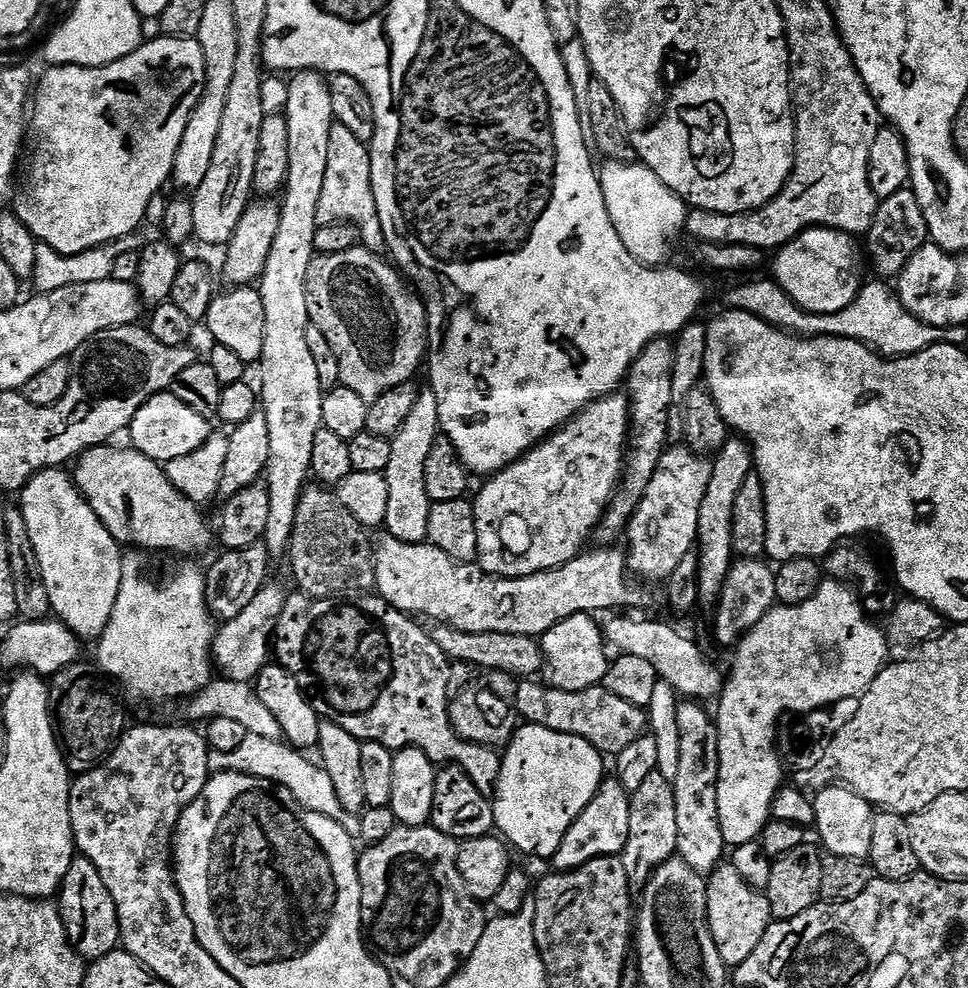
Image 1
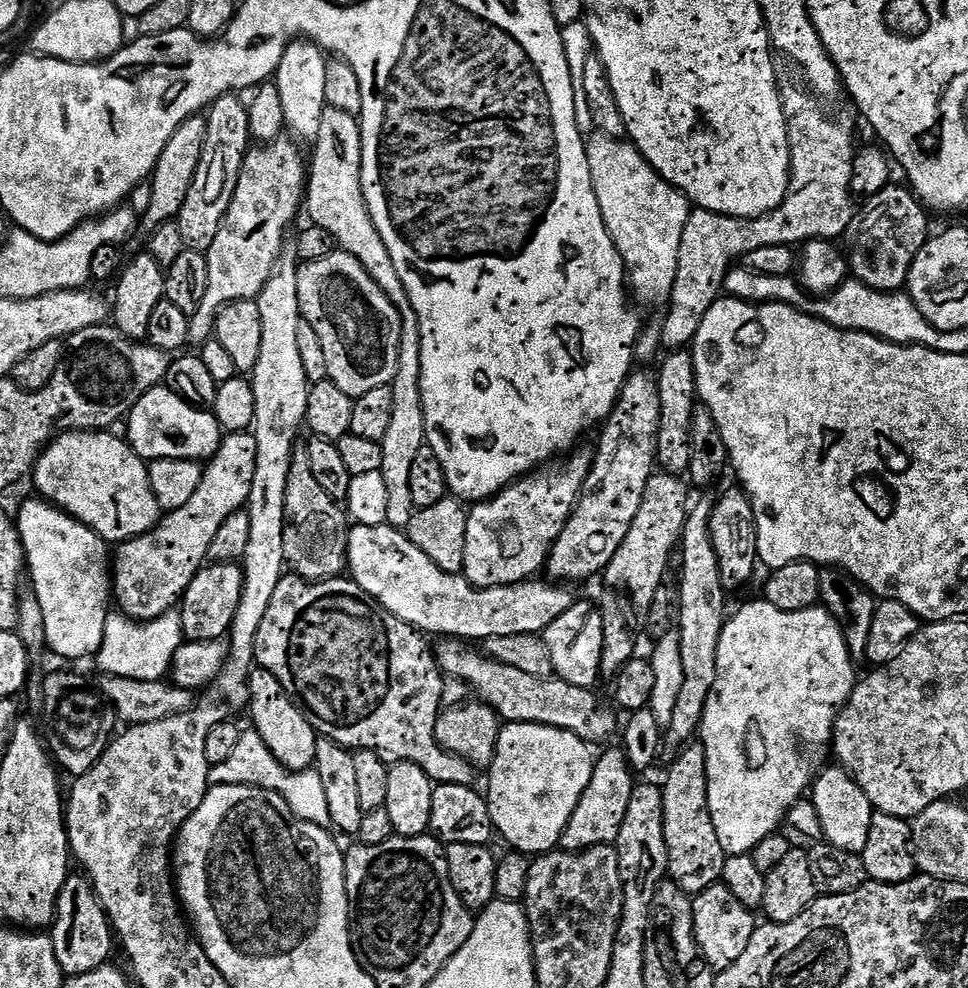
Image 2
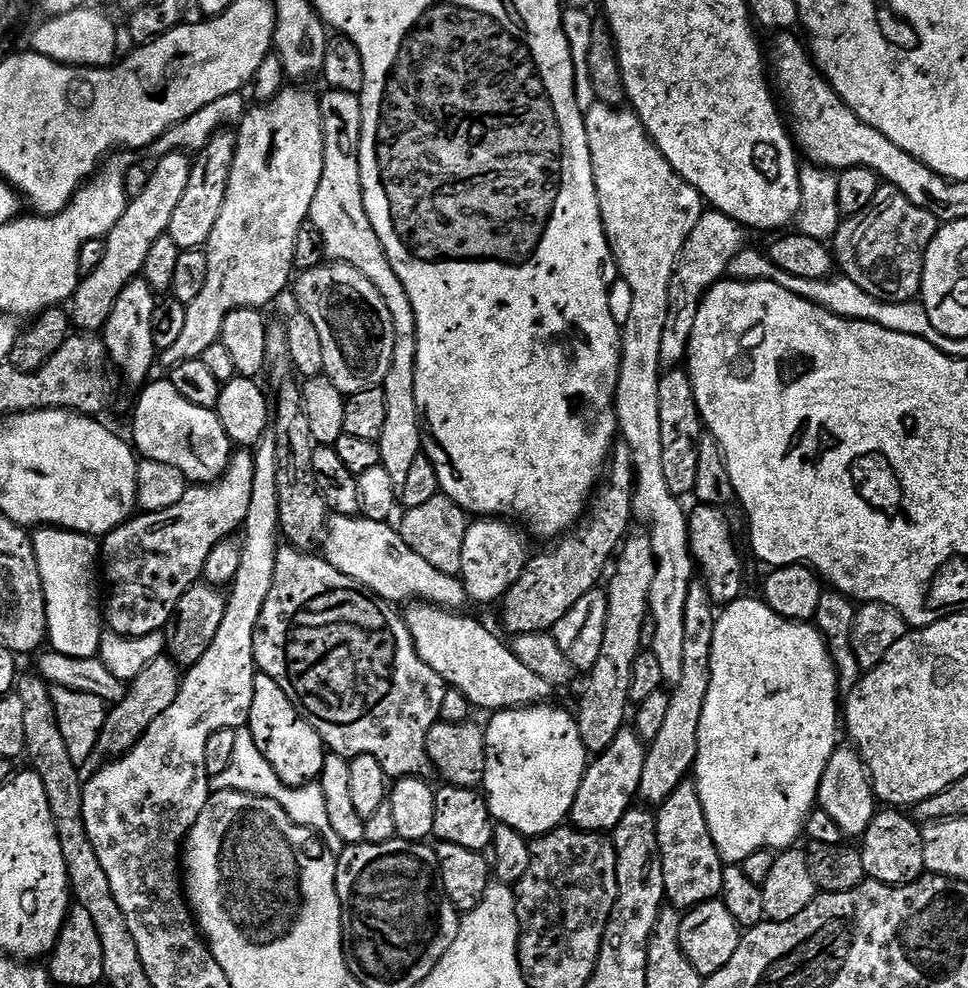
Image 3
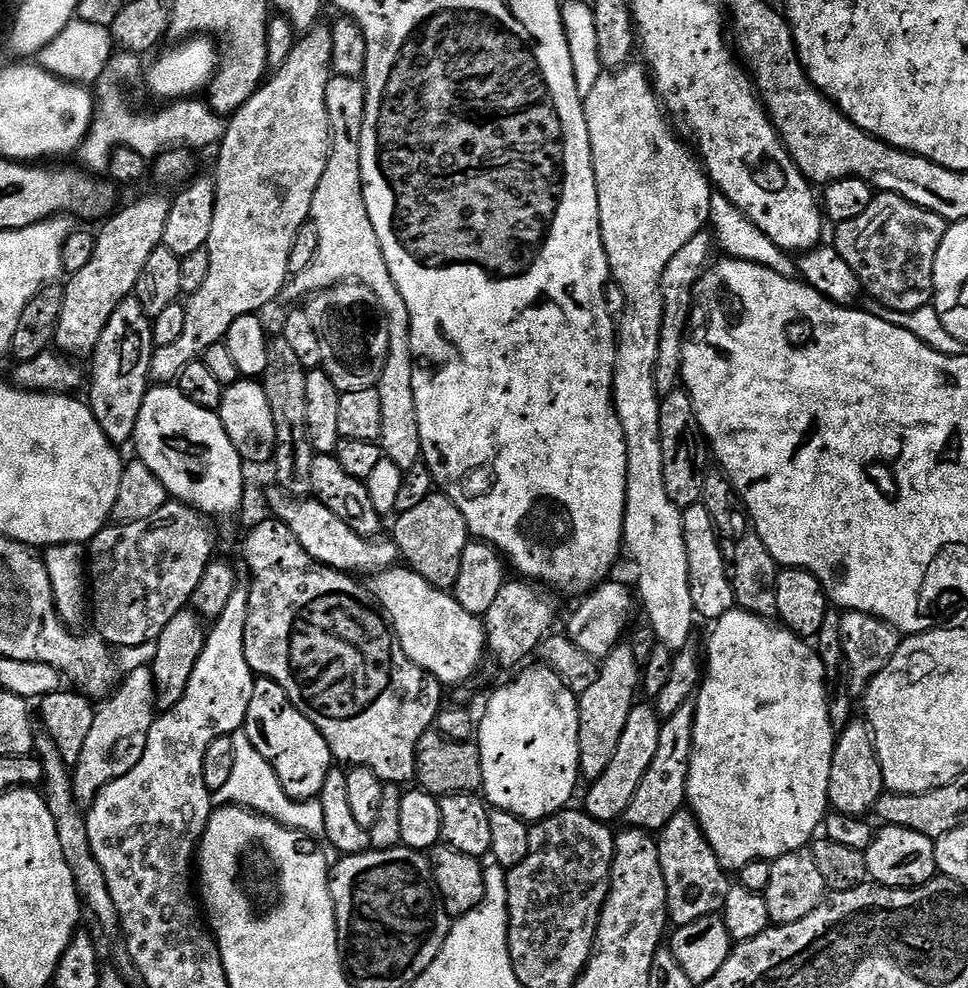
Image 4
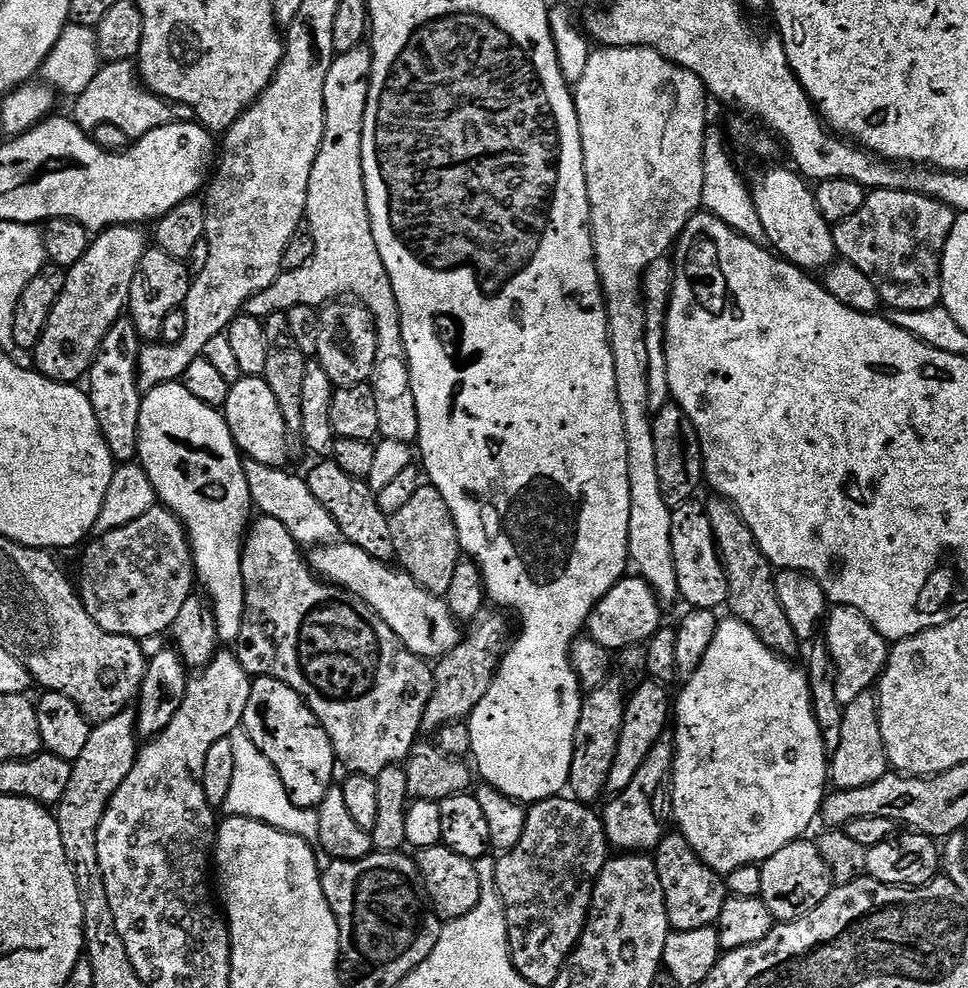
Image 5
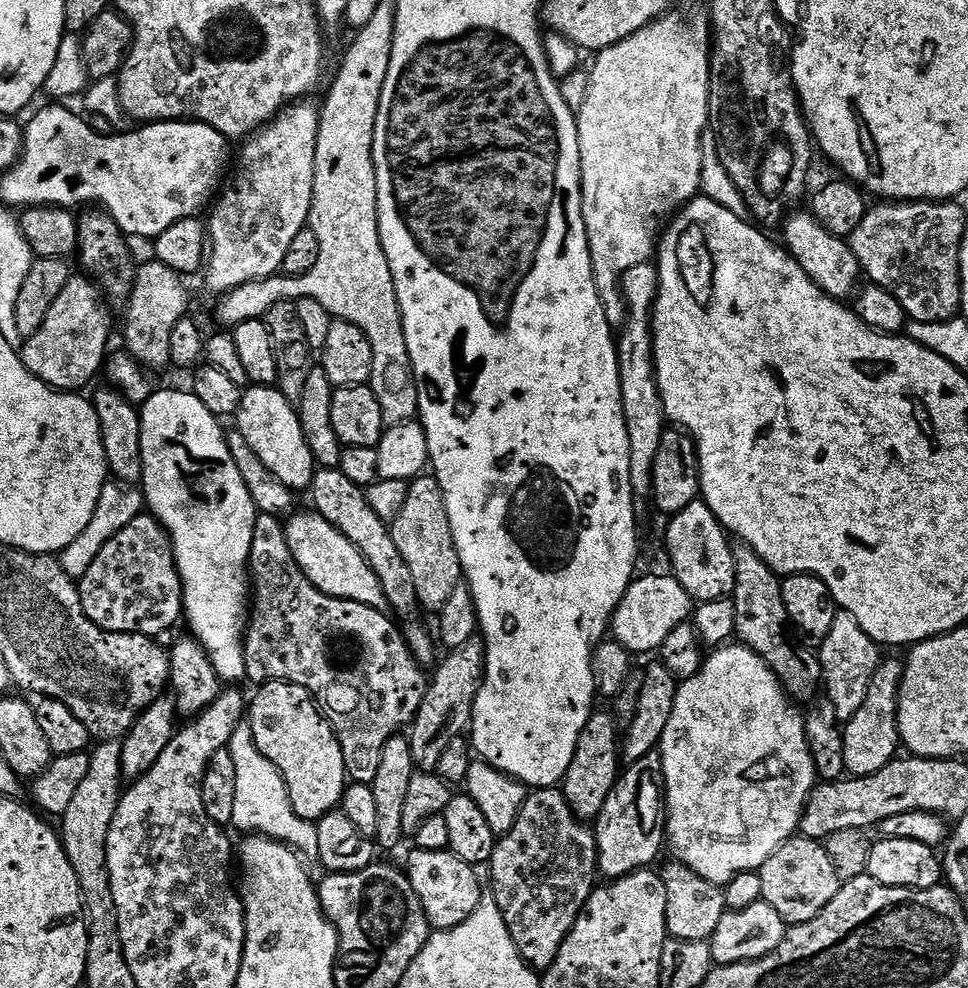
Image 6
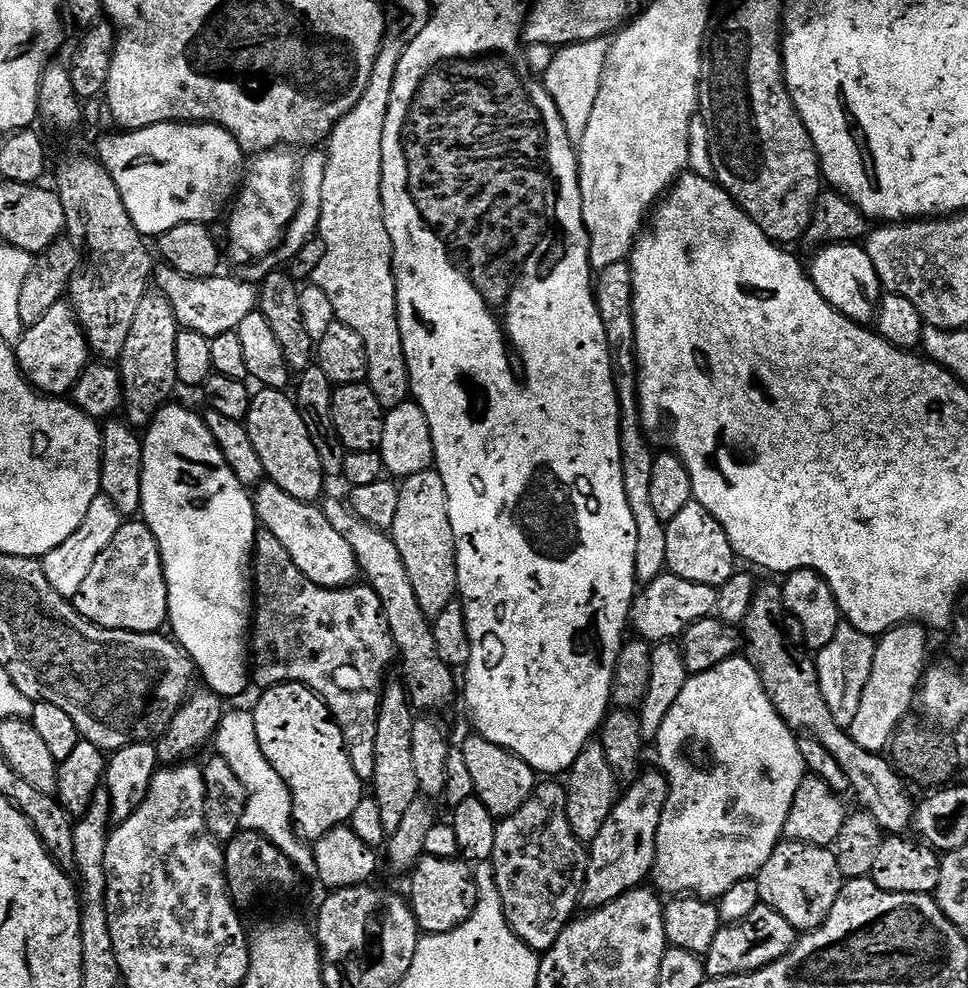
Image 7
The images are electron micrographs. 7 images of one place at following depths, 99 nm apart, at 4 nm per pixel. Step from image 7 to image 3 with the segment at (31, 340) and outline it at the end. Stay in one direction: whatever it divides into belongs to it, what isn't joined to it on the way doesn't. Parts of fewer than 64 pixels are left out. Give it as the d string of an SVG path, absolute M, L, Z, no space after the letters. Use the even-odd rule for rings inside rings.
M183 151L168 153L153 164L148 173L146 190L138 197L129 199L118 226L108 232L104 240L106 254L102 262L98 262L98 270L87 273L72 295L71 323L75 327L77 324L80 327L77 329L85 333L96 334L103 329L104 323L110 318L110 310L114 310L114 302L118 302L118 294L122 294L128 283L143 273L146 257L150 255L154 242L166 235L170 218L174 218L174 209L186 190L186 182L190 182L192 160Z

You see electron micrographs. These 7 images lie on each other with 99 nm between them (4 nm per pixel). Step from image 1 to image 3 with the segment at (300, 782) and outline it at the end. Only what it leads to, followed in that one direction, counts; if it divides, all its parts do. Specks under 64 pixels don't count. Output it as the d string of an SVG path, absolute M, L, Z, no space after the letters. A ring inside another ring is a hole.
M244 734L239 737L234 758L230 758L230 766L226 766L226 770L222 770L222 774L211 777L210 788L212 792L245 792L270 798L274 802L278 802L278 806L282 806L282 810L286 810L286 814L295 824L316 833L333 854L343 852L346 847L342 838L338 838L338 833L330 827L330 817L326 815L326 794L322 794L322 786L319 782L308 784L305 788L286 786L282 782L282 778L278 778L278 774L274 774L274 766L270 766L270 762L266 762L262 750L258 750L252 736Z

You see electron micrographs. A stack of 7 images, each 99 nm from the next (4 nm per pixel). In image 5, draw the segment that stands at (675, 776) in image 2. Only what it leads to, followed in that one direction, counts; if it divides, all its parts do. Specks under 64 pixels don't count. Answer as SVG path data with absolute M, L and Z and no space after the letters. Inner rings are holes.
M676 830L664 835L662 842L654 850L654 859L658 878L662 881L662 894L666 898L669 929L673 932L685 932L713 927L730 895L725 877L706 866L706 862L702 862L702 858L694 854L690 842L686 842L686 838Z

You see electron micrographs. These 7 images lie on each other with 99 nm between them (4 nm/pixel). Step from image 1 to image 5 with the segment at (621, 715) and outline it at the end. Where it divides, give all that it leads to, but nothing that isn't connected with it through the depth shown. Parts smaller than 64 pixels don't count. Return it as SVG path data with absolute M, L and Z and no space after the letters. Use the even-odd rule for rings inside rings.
M337 542L327 546L317 546L310 552L310 567L321 580L335 584L338 588L354 594L366 606L370 606L398 634L415 656L429 662L439 661L456 646L462 637L461 625L450 614L447 599L432 596L410 574L391 563L366 554L358 546L347 542Z

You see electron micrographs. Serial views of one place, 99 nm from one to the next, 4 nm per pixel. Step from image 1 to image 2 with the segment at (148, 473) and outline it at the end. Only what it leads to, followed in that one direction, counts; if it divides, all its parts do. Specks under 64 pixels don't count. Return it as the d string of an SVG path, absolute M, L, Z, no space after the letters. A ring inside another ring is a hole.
M97 430L94 432L62 432L57 435L56 439L44 449L42 455L37 458L36 466L30 473L30 480L36 483L36 488L41 497L47 503L57 507L62 512L68 513L75 520L83 522L90 530L94 530L99 533L106 542L111 542L113 545L119 546L126 540L132 540L135 536L141 536L146 534L152 528L155 528L161 515L162 510L158 506L158 502L154 498L154 490L150 486L150 478L148 477L148 464L143 456L140 456L135 450L133 450L131 444L127 439L121 438L120 440L116 436L111 436L113 433L108 430Z

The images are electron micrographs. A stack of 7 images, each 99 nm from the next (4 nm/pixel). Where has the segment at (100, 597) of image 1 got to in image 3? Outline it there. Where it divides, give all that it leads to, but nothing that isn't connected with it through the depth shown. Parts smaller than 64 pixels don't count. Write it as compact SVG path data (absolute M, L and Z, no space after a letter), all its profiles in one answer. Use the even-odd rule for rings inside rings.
M41 526L31 533L34 554L38 558L38 574L40 575L40 585L44 591L44 605L46 606L46 618L48 619L48 631L46 633L47 643L51 651L58 654L66 654L70 658L90 658L96 656L100 651L100 637L102 635L102 604L96 601L96 580L98 584L98 569L102 564L102 548L93 537L83 536L81 532L69 532L66 528L54 528L51 526Z

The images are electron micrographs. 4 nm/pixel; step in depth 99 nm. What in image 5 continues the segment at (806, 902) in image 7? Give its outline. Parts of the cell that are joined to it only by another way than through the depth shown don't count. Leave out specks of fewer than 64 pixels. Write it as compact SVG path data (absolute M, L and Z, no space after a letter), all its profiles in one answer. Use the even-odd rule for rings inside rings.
M801 838L782 846L778 854L759 865L762 874L762 890L759 897L770 910L773 921L787 922L797 920L818 905L831 894L834 887L832 874L822 858L819 847L808 838Z

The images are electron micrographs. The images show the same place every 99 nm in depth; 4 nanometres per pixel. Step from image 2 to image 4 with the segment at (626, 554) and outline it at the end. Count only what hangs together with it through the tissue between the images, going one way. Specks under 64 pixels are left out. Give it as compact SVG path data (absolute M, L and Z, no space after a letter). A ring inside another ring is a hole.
M621 642L610 650L610 654L599 661L598 678L578 697L580 701L580 729L578 730L578 750L580 751L580 774L585 781L602 778L606 766L614 762L614 750L626 730L626 718L638 700L638 689L642 684L642 666L634 658L631 643Z

